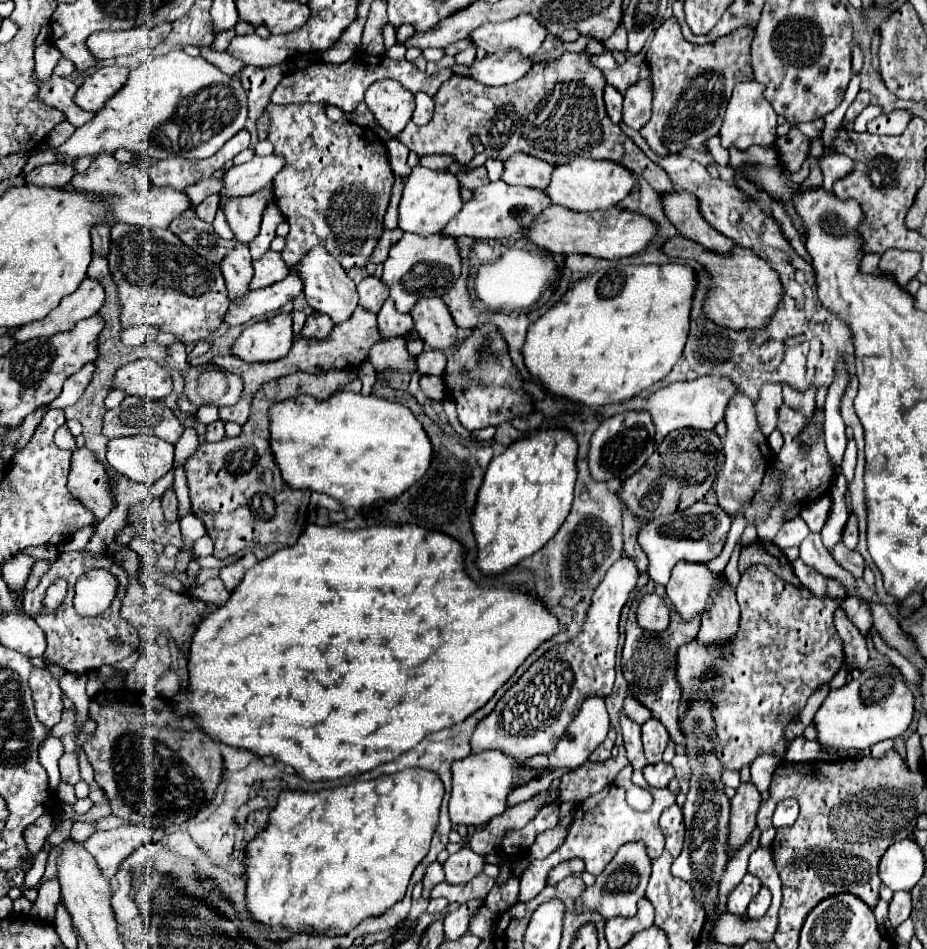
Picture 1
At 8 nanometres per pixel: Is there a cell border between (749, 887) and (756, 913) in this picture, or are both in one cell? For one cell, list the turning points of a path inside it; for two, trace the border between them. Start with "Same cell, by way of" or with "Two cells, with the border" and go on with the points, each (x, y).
Two cells, with the border (745, 918), (749, 903), (751, 903), (751, 901), (757, 896), (757, 893), (759, 893), (759, 891), (761, 890), (763, 883)

